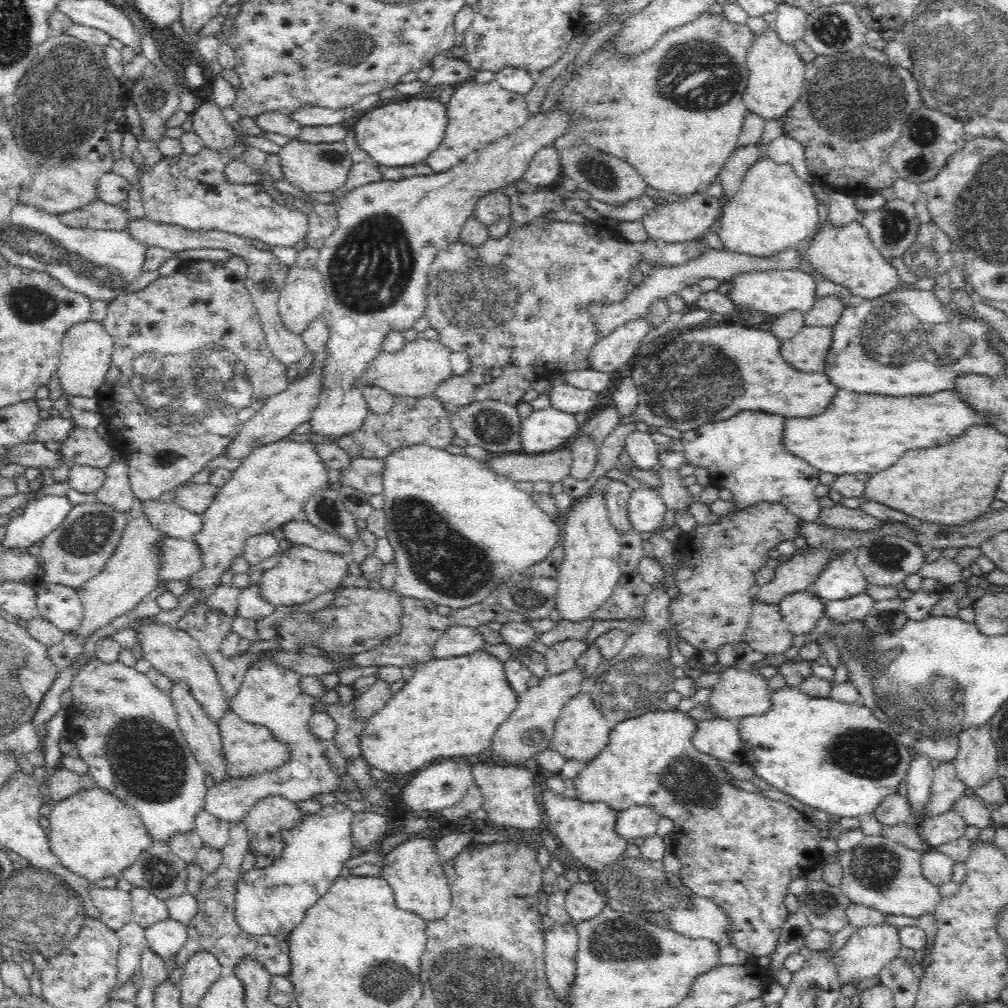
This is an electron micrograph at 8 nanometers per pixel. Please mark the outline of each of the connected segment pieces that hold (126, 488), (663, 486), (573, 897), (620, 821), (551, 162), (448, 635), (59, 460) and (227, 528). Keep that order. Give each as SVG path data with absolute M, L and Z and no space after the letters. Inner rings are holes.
M113 461L105 469L102 488L95 492L97 500L113 506L118 512L127 512L132 508L135 494L129 483L128 464L126 461Z
M664 469L660 471L660 488L658 488L658 492L668 510L686 512L694 504L693 495L684 487L682 478L684 476L679 475L677 471Z
M594 880L589 883L572 884L566 892L566 909L571 917L571 922L576 928L584 920L596 919L607 906L606 895L600 894Z
M631 806L617 811L616 832L626 840L639 843L656 835L661 816L650 806Z
M553 145L542 147L524 171L523 179L537 188L547 188L561 174L560 156Z
M450 626L435 642L431 660L466 656L477 650L484 649L486 645L487 643L479 633L478 628L472 628L471 626Z
M23 442L9 449L5 462L35 469L55 469L63 463L63 459L60 451L52 452L44 443Z
M282 439L279 442L271 443L256 448L246 459L242 460L241 466L233 472L232 478L218 487L218 494L204 510L203 528L194 538L196 546L200 547L204 568L196 572L194 576L185 579L188 588L185 593L189 593L191 588L201 589L199 602L205 603L207 598L220 586L220 576L229 570L231 562L244 554L243 550L246 542L256 535L266 535L277 529L281 529L284 524L301 517L304 504L320 490L328 488L328 470L317 454L317 448L311 441L296 442L294 440Z

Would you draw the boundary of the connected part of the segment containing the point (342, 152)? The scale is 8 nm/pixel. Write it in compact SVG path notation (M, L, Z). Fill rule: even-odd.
M298 139L290 140L288 144L280 149L279 157L285 180L306 194L311 192L332 192L336 188L344 186L353 165L344 142L304 143Z

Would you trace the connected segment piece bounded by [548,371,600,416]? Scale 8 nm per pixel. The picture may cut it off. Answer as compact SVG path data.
M555 371L548 383L553 384L551 391L551 408L568 412L572 415L586 413L594 408L600 399L598 394L587 389L578 389L576 386L566 385L559 376L559 371Z

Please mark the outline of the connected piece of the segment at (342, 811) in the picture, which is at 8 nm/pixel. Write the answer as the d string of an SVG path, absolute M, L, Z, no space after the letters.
M337 801L324 805L315 814L308 813L295 828L282 831L285 847L280 859L266 868L253 868L237 882L234 917L242 931L256 937L289 936L306 912L328 893L334 882L346 874L346 861L354 856L350 806Z

